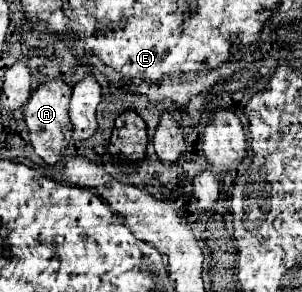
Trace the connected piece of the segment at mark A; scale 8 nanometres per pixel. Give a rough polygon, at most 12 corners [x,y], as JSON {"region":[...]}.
{"region":[[49,80],[31,92],[23,122],[45,164],[61,160],[73,128],[71,86]]}

